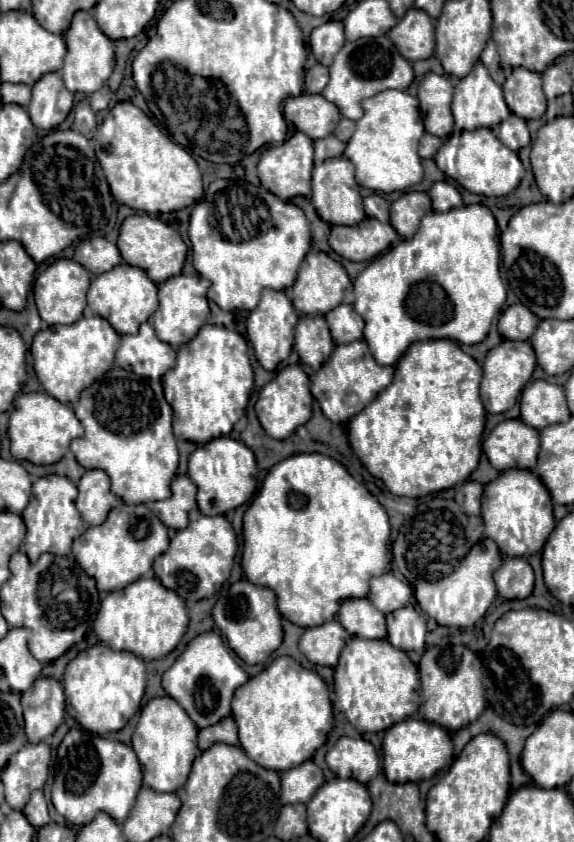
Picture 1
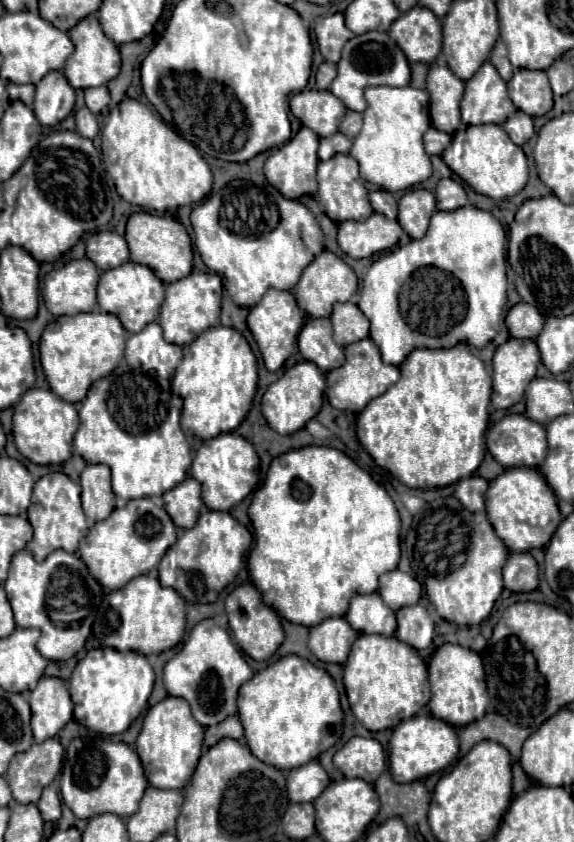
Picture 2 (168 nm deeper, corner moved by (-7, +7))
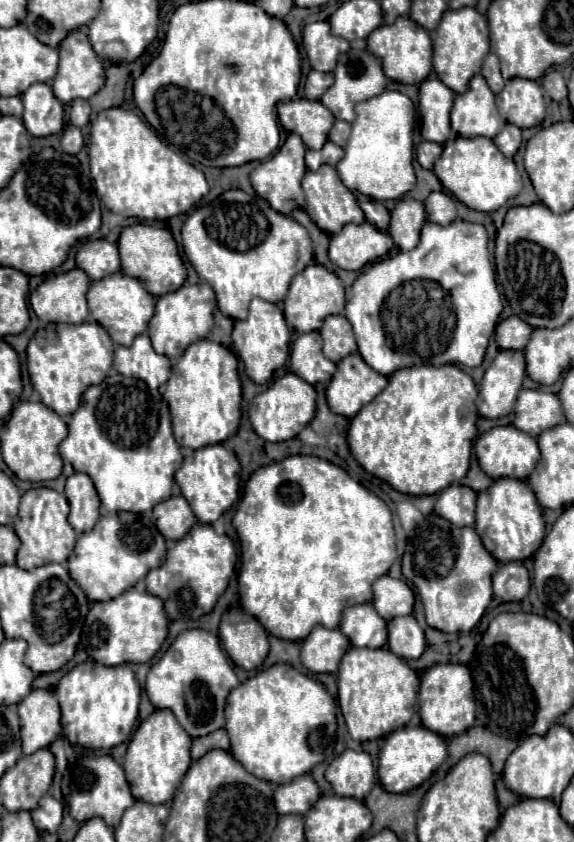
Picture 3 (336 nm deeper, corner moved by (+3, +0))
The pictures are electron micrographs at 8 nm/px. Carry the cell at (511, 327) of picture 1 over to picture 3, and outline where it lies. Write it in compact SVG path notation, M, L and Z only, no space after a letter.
M516 315L500 321L498 327L496 327L496 341L502 349L522 351L528 343L530 335L532 335L532 327Z

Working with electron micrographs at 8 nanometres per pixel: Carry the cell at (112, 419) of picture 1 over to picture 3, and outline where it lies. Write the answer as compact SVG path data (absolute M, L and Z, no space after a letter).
M112 373L102 383L88 387L82 395L80 407L64 419L68 437L60 443L60 455L64 461L72 463L74 471L92 477L100 501L108 511L144 513L160 503L160 499L168 499L168 495L172 495L174 473L182 463L182 453L172 435L166 401L158 391L150 393L144 381Z

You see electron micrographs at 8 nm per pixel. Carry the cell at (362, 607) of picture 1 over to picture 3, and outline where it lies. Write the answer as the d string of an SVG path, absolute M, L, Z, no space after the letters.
M372 603L346 607L342 613L340 631L348 635L354 647L384 647L388 639L386 621L376 615Z

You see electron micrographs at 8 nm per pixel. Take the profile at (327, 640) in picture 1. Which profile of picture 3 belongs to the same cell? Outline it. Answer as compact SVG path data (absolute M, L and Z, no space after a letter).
M314 627L312 633L302 641L300 659L302 665L312 673L338 673L342 655L348 651L348 637L340 629Z

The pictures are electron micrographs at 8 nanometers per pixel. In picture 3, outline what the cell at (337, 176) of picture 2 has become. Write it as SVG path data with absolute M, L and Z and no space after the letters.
M322 165L318 171L308 171L302 179L302 189L306 195L306 211L310 219L326 233L334 235L348 223L364 223L364 213L356 203L356 197L348 187L344 187L338 171L332 165Z

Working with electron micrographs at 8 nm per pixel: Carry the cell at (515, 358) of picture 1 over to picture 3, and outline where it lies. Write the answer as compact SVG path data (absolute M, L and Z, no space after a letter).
M502 349L492 365L486 369L476 399L482 417L496 419L514 411L516 395L526 375L526 363L522 351Z

